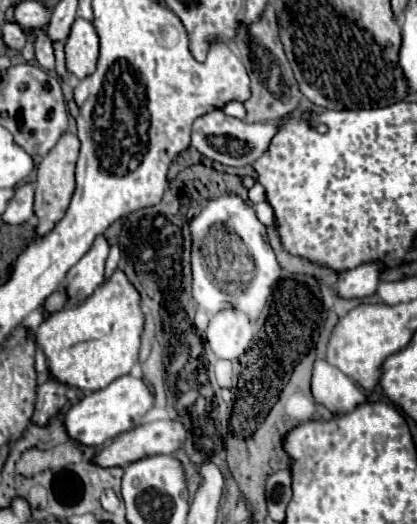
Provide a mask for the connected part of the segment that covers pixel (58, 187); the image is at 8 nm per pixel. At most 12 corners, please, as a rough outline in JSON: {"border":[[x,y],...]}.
{"border":[[64,133],[36,167],[36,239],[50,233],[74,193],[78,137]]}

